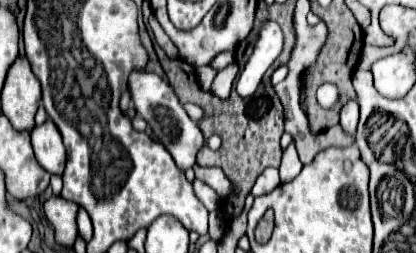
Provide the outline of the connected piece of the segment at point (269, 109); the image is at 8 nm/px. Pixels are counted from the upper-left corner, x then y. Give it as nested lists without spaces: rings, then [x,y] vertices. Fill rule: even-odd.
[[[158,44],[154,46],[154,50],[156,50],[158,60],[166,72],[168,84],[176,92],[178,100],[182,104],[184,102],[198,104],[204,110],[204,118],[198,122],[204,138],[210,138],[212,134],[218,134],[222,138],[222,146],[218,150],[210,150],[208,146],[202,146],[202,150],[198,152],[198,164],[200,166],[218,166],[224,170],[226,176],[230,176],[234,192],[232,192],[232,196],[222,200],[222,210],[224,210],[224,218],[232,220],[242,212],[244,198],[252,190],[256,178],[264,172],[264,168],[280,166],[280,158],[282,158],[280,138],[284,134],[284,114],[282,114],[280,100],[276,98],[272,86],[268,82],[262,82],[250,98],[242,98],[242,96],[238,96],[236,90],[232,90],[232,96],[224,102],[224,100],[216,98],[212,92],[204,92],[198,86],[194,68],[184,64],[184,60],[168,58]]]

